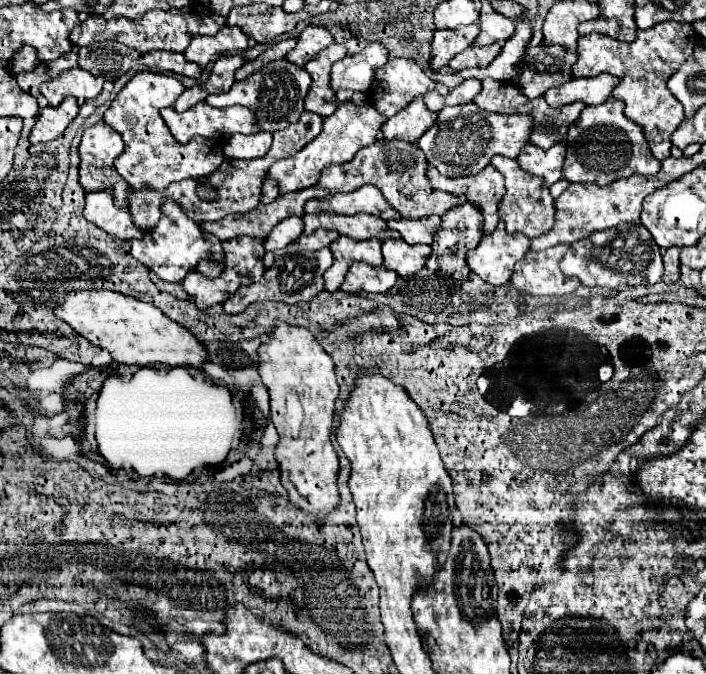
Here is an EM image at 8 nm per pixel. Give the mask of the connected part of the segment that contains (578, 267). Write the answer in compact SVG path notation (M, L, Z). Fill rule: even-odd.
M626 224L620 228L608 228L602 232L590 234L586 240L570 244L568 252L560 264L566 276L576 276L584 286L602 286L618 288L622 284L622 272L626 274L626 284L630 286L652 286L662 278L662 254L658 244L644 226Z

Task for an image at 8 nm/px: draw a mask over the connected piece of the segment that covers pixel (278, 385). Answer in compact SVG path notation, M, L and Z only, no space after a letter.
M276 322L270 340L258 348L258 372L270 390L272 424L280 434L276 460L280 464L280 480L290 494L294 506L310 516L326 516L338 506L338 454L332 446L334 400L338 398L338 382L334 362L316 342L308 328Z

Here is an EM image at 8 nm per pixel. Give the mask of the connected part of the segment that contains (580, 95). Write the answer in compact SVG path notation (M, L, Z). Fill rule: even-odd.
M600 74L594 78L572 78L562 86L550 88L544 98L550 106L564 106L576 100L584 102L586 106L598 106L606 102L612 90L618 86L618 80L612 74Z

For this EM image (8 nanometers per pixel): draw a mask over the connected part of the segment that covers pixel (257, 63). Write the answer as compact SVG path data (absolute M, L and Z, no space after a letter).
M260 56L260 58L256 58L256 60L252 60L252 62L246 62L246 64L236 72L236 80L244 80L244 78L252 76L252 74L254 74L254 72L258 72L262 66L264 66L262 56Z

